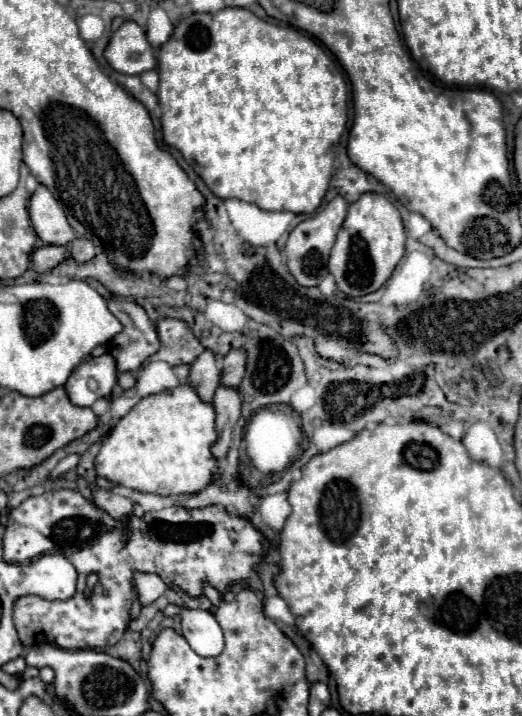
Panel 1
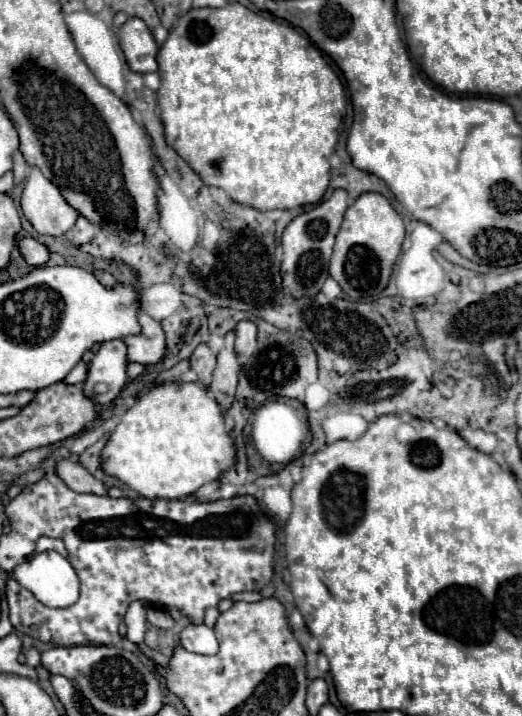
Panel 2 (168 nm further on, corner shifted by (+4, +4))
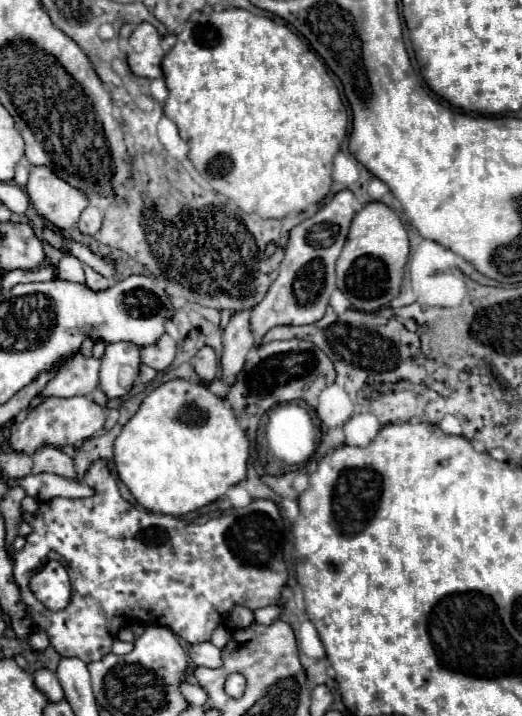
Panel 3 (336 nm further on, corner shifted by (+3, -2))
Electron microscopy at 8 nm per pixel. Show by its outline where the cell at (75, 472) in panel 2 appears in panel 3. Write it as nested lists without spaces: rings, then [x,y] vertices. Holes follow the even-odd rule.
[[[43,446],[33,454],[33,474],[39,472],[51,472],[63,478],[75,478],[75,468],[73,468],[73,460],[61,452],[55,446]]]

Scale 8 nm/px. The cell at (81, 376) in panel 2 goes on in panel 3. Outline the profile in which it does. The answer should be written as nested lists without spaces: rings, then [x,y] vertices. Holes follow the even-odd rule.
[[[81,352],[73,354],[65,366],[57,372],[57,376],[45,386],[41,392],[43,396],[79,396],[79,394],[91,394],[93,388],[99,386],[99,366],[101,360],[97,358],[85,358]]]

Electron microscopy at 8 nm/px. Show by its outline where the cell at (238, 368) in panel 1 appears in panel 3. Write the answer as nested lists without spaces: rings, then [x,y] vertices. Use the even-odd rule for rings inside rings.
[[[341,190],[315,216],[291,230],[289,244],[285,248],[285,258],[279,268],[279,276],[271,284],[267,296],[261,300],[261,304],[255,306],[251,314],[251,330],[255,336],[255,344],[259,344],[267,330],[275,326],[307,326],[323,318],[325,308],[329,304],[329,296],[337,288],[335,262],[347,240],[349,224],[355,216],[353,202],[353,192]]]

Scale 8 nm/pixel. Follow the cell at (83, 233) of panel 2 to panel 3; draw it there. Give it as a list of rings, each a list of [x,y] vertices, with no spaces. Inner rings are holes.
[[[87,206],[87,208],[83,210],[77,226],[79,226],[79,230],[81,230],[83,234],[95,236],[97,230],[101,228],[101,220],[103,220],[103,214],[101,214],[95,206]]]

